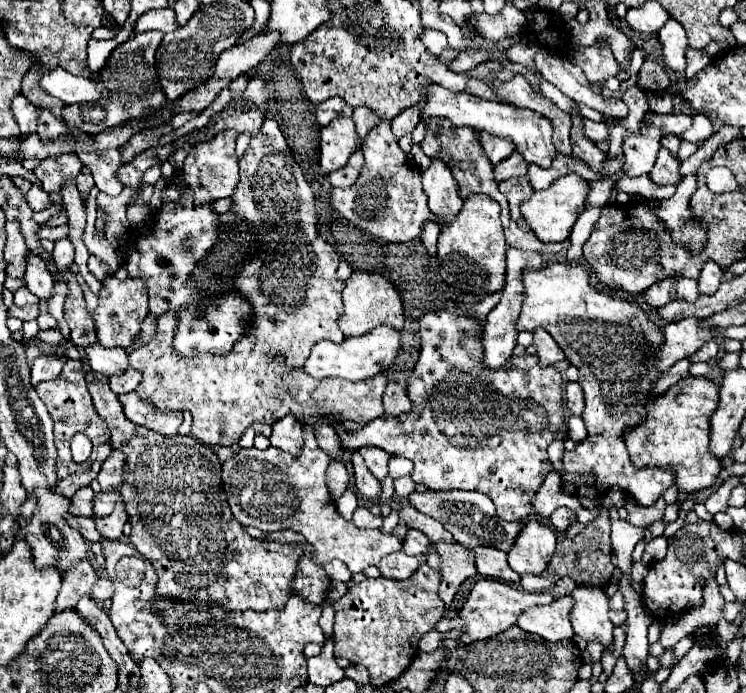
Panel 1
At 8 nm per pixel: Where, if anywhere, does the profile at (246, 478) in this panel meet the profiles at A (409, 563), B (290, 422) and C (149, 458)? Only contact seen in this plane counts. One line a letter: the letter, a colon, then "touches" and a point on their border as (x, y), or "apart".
A: touches (388, 555)
B: touches (290, 451)
C: touches (227, 500)

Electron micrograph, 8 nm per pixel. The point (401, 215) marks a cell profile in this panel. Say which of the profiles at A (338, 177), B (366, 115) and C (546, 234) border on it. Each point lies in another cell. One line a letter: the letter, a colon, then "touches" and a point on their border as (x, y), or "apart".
A: touches (359, 172)
B: touches (371, 128)
C: apart

